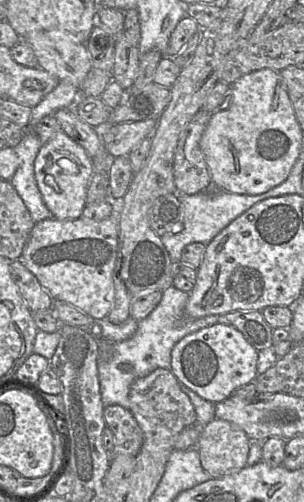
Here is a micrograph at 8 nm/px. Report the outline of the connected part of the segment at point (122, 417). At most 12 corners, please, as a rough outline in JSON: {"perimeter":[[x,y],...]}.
{"perimeter":[[104,407],[111,460],[136,456],[144,435],[130,410]]}

